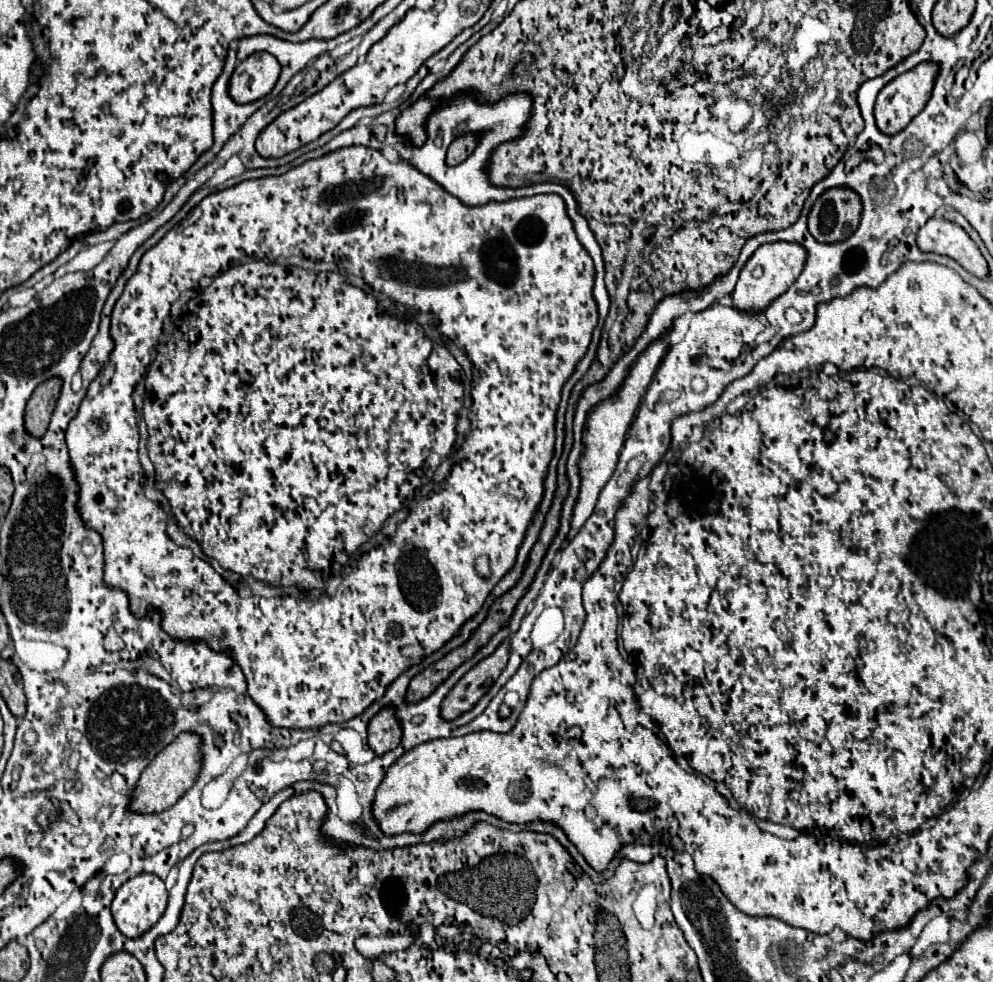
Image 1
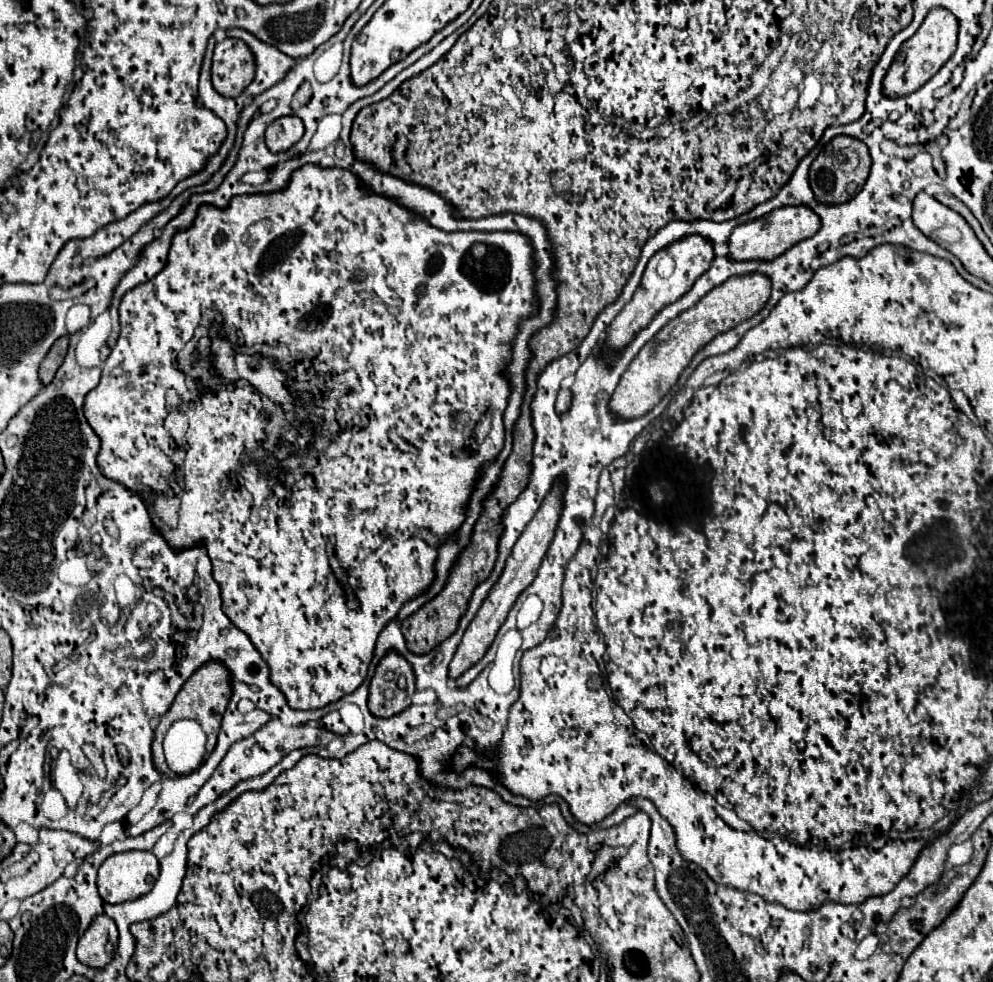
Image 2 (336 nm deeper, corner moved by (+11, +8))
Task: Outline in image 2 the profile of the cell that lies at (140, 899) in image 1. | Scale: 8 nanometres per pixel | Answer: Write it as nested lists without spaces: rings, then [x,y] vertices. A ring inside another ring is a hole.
[[[131,850],[113,854],[99,868],[99,894],[107,904],[137,900],[151,890],[147,882],[151,872],[159,872],[159,862],[151,852]]]

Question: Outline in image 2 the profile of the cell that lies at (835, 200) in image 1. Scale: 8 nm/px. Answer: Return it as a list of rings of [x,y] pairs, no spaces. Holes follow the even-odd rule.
[[[837,136],[831,140],[829,150],[821,152],[815,162],[809,168],[809,184],[811,190],[815,194],[815,198],[823,204],[845,204],[851,198],[855,198],[867,176],[869,176],[869,168],[871,168],[871,156],[867,146],[851,136]],[[849,182],[851,182],[851,194],[849,194]]]

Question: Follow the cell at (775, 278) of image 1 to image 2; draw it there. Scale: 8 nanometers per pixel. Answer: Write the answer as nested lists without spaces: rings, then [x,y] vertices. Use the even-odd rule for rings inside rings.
[[[785,206],[779,210],[773,210],[769,216],[747,222],[737,226],[731,232],[729,238],[729,260],[735,262],[747,262],[747,260],[775,260],[781,254],[785,254],[791,246],[799,244],[801,240],[807,240],[809,236],[813,236],[819,230],[819,216],[805,206]]]

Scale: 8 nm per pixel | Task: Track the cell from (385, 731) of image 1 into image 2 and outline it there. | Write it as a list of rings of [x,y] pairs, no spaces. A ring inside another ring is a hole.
[[[395,652],[385,656],[369,686],[369,710],[377,718],[391,718],[411,706],[415,694],[415,676],[407,660]]]

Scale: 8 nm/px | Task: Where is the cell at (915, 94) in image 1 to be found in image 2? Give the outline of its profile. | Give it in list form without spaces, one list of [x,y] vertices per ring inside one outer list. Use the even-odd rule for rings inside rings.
[[[945,8],[929,12],[919,30],[895,54],[883,78],[883,94],[887,98],[901,98],[913,94],[939,72],[939,68],[953,56],[955,46],[957,46],[957,18]]]

